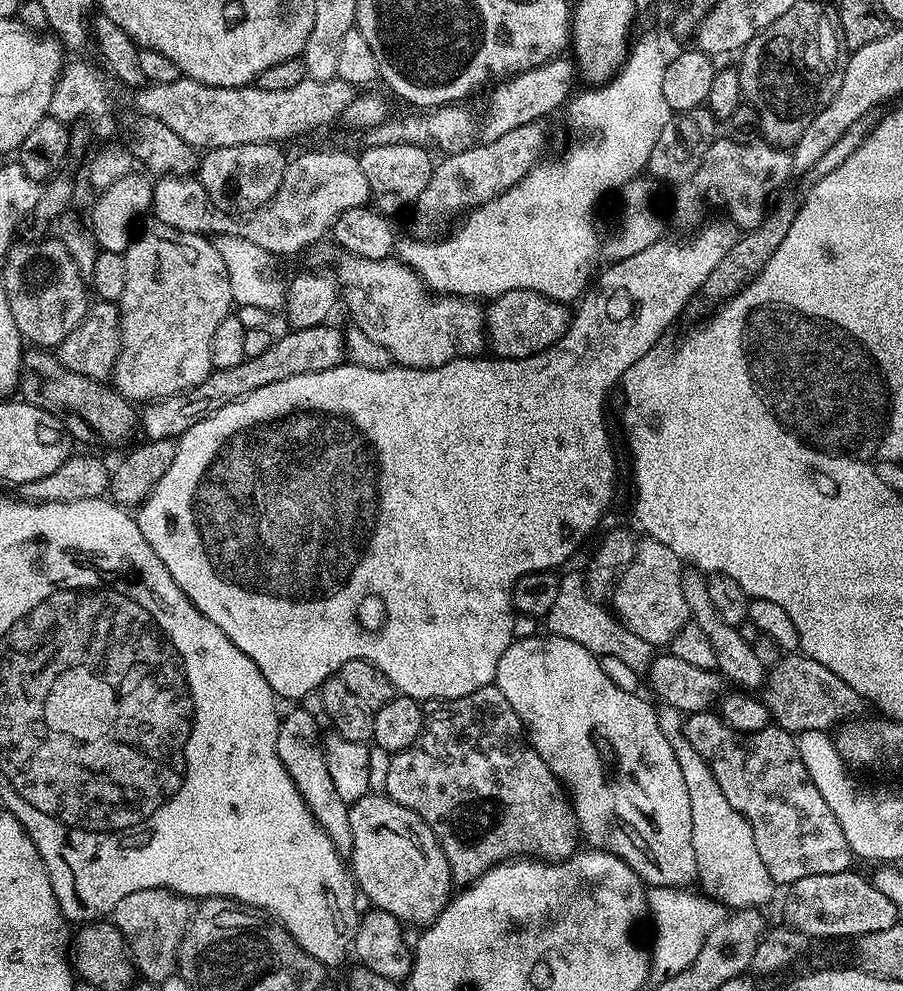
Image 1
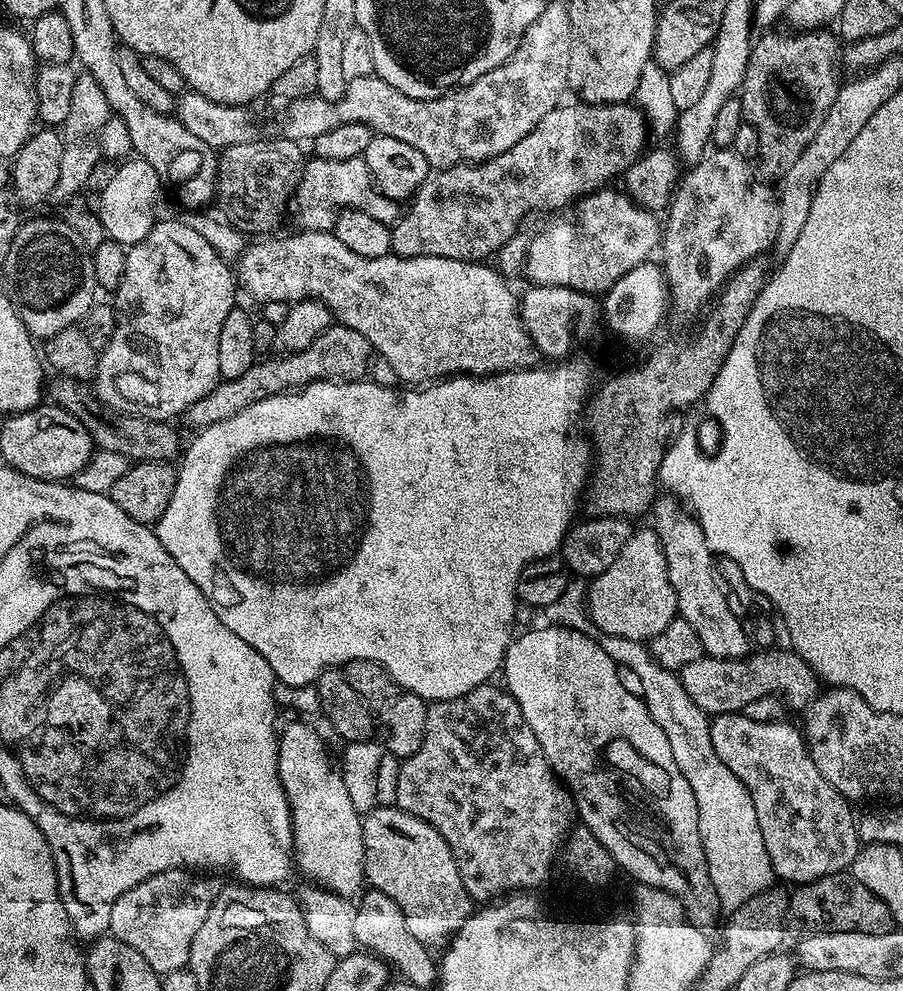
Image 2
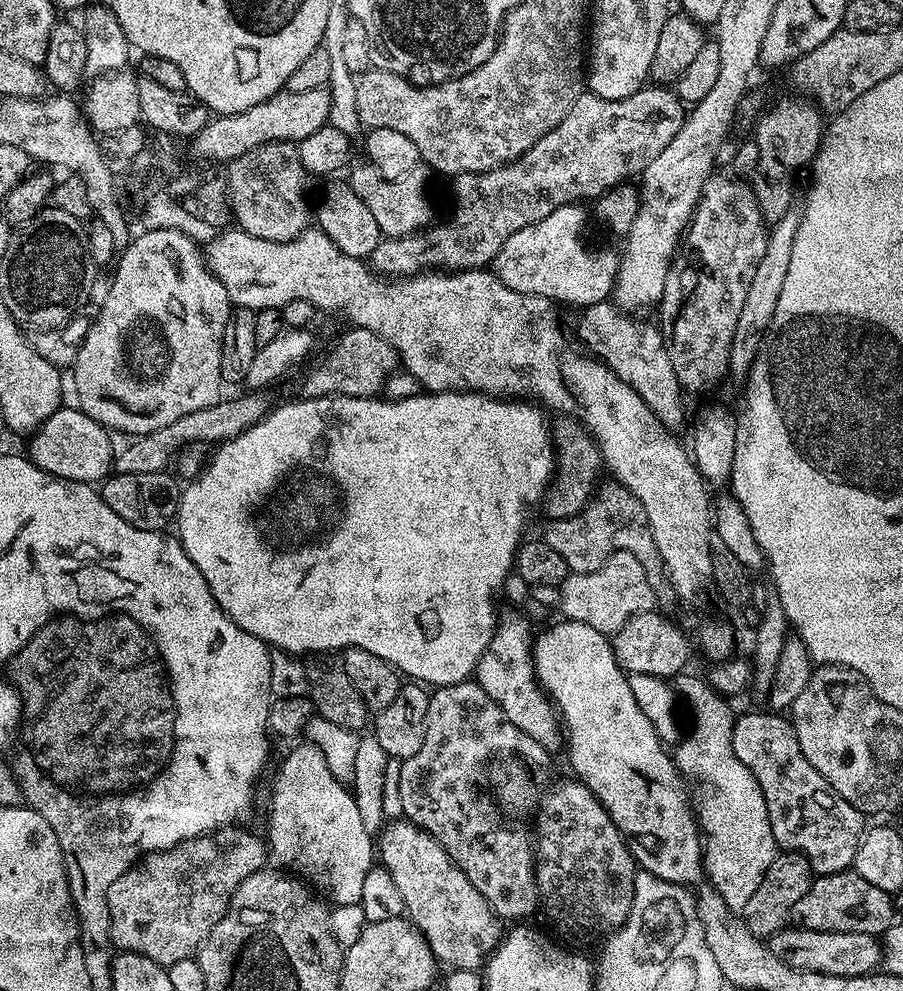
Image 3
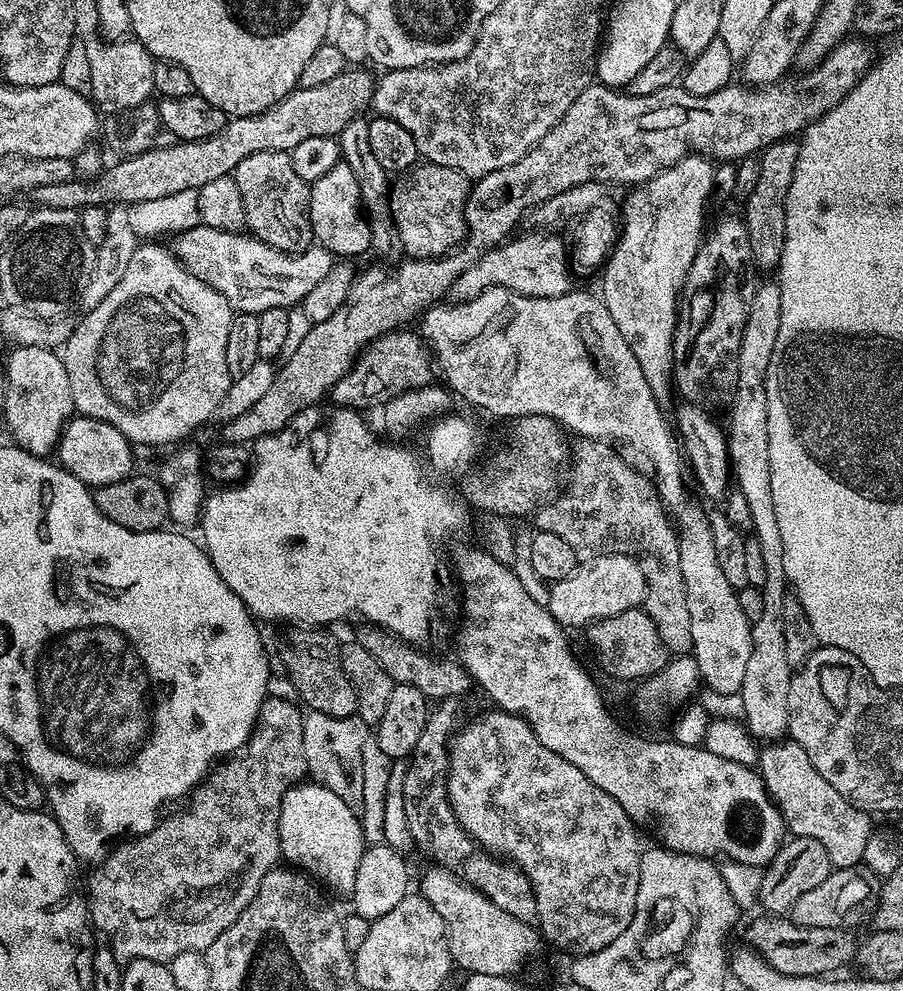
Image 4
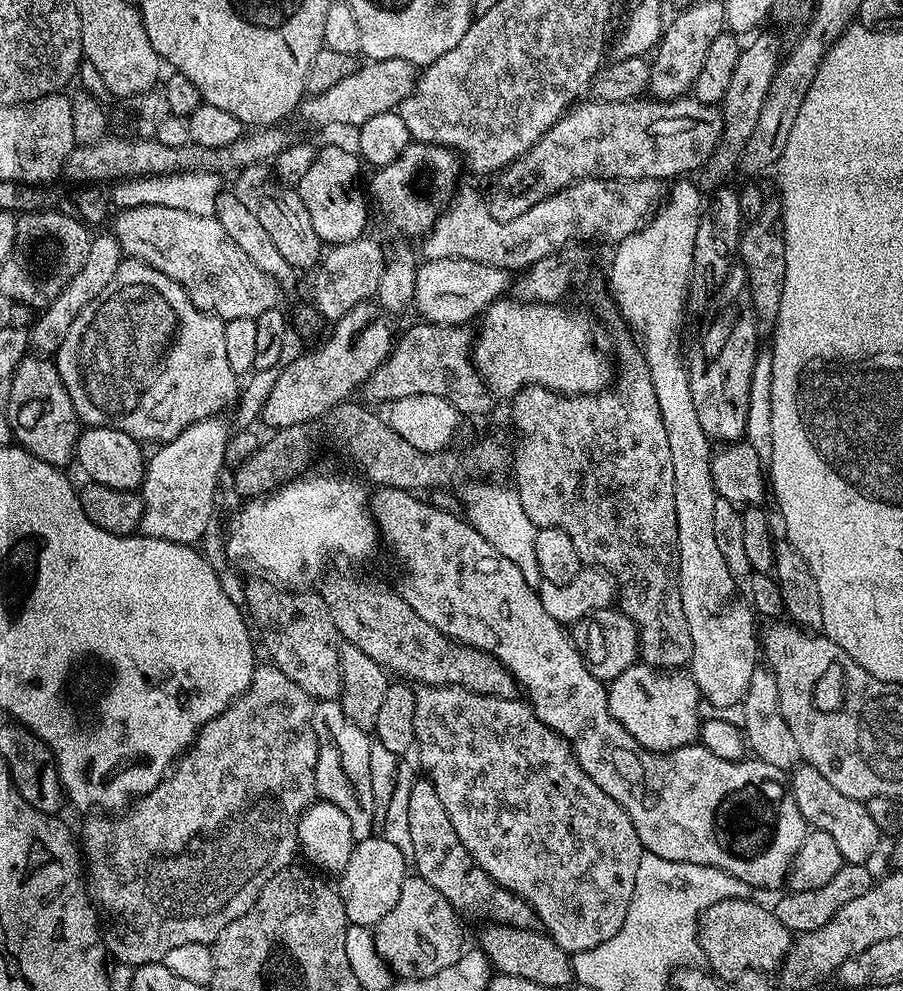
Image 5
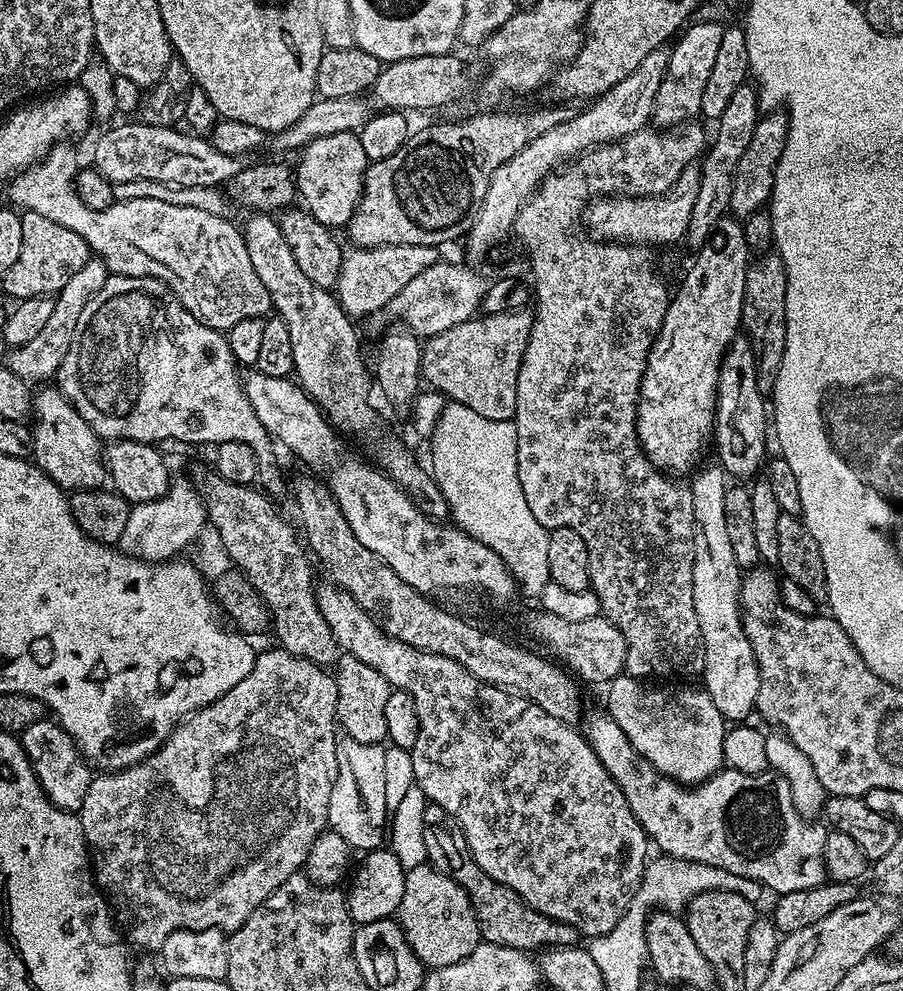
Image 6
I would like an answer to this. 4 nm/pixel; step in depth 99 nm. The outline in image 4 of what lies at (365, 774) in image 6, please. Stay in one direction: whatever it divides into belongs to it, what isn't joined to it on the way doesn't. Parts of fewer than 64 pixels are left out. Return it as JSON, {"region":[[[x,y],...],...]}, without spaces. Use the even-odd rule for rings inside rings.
{"region":[[[309,711],[303,722],[303,756],[307,773],[319,783],[338,795],[350,808],[358,810],[363,795],[362,746],[366,739],[366,726],[359,717],[334,718],[321,711]]]}

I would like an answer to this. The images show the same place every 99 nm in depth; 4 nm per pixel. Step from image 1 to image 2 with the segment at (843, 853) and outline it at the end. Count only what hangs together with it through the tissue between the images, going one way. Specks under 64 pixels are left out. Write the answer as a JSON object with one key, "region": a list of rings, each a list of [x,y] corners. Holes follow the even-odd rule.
{"region":[[[722,712],[711,717],[710,738],[714,742],[714,750],[718,754],[718,758],[722,758],[724,765],[740,779],[742,786],[746,786],[746,790],[754,802],[754,810],[758,814],[758,830],[762,830],[762,842],[766,842],[766,854],[772,863],[773,873],[779,879],[781,876],[782,879],[789,880],[792,886],[799,886],[808,884],[810,881],[817,880],[823,876],[835,876],[851,869],[852,864],[855,862],[855,856],[862,847],[862,841],[858,831],[857,817],[855,815],[852,817],[853,805],[845,800],[839,792],[836,792],[834,786],[830,786],[830,782],[826,782],[826,778],[822,778],[818,766],[812,761],[812,754],[808,750],[803,731],[797,725],[795,728],[792,724],[784,723],[783,719],[775,720],[774,722],[754,722],[754,718],[744,715],[743,712]]]}

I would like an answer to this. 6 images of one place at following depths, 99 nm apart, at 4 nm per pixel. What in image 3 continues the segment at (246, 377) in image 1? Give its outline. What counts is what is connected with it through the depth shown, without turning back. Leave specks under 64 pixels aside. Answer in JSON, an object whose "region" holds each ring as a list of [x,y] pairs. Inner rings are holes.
{"region":[[[352,326],[347,330],[349,332],[342,333],[333,342],[332,349],[321,358],[320,365],[305,374],[300,384],[301,397],[313,400],[319,396],[376,396],[379,388],[387,382],[388,375],[398,368],[398,357],[390,342],[365,328]]]}

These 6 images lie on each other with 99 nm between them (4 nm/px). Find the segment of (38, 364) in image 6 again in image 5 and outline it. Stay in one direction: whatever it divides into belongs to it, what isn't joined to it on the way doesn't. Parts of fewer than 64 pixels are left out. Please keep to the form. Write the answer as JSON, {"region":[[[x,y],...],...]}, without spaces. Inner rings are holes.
{"region":[[[93,235],[89,239],[86,262],[82,262],[82,270],[78,270],[78,274],[74,274],[74,278],[64,287],[62,294],[58,294],[58,298],[54,298],[54,302],[39,313],[40,321],[34,326],[31,325],[30,344],[37,353],[55,354],[59,350],[66,334],[70,334],[70,326],[74,326],[74,318],[78,318],[80,311],[90,302],[94,302],[94,298],[102,294],[102,290],[106,290],[114,274],[118,274],[118,266],[123,259],[125,254],[120,249],[115,235]]]}

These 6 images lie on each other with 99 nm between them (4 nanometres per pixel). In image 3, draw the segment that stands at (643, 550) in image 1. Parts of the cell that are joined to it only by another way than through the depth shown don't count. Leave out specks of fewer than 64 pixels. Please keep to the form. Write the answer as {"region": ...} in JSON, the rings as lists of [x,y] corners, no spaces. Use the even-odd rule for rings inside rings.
{"region":[[[613,552],[600,563],[598,570],[571,573],[559,585],[559,591],[558,608],[564,611],[563,619],[586,622],[586,626],[594,626],[594,630],[605,634],[615,634],[630,617],[657,607],[656,592],[650,586],[642,562],[629,552]]]}

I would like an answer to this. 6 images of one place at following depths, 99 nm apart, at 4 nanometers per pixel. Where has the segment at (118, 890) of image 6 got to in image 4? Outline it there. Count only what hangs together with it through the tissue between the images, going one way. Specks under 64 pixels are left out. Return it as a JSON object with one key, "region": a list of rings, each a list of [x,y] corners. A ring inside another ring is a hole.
{"region":[[[265,699],[264,705],[260,707],[260,716],[256,720],[256,727],[253,728],[248,738],[246,747],[239,754],[217,763],[209,771],[206,779],[191,793],[187,801],[188,808],[176,812],[173,816],[165,815],[155,826],[144,836],[134,836],[117,843],[109,851],[108,855],[91,869],[92,877],[86,880],[86,903],[91,923],[97,929],[104,931],[107,947],[112,949],[117,960],[127,962],[130,960],[153,960],[159,964],[167,964],[178,954],[183,952],[204,952],[250,906],[254,894],[258,894],[258,886],[262,886],[262,878],[271,868],[281,863],[279,840],[279,812],[282,806],[283,796],[292,787],[305,779],[308,771],[306,758],[303,756],[303,722],[304,716],[288,700]]]}

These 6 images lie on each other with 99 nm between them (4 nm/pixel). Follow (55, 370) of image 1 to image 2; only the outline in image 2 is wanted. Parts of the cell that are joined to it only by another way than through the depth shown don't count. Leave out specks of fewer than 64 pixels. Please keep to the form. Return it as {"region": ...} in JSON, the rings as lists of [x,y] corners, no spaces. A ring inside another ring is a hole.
{"region":[[[61,375],[55,379],[46,388],[47,395],[52,395],[51,403],[74,414],[74,418],[86,426],[93,445],[99,451],[114,450],[114,454],[127,456],[132,462],[172,462],[181,455],[180,436],[171,428],[171,423],[131,416],[129,412],[115,412],[97,398],[95,391],[85,381]]]}

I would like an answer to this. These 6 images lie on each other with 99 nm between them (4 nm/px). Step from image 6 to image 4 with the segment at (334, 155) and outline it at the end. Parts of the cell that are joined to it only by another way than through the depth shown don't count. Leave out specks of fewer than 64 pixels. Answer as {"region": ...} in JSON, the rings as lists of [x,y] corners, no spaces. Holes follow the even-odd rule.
{"region":[[[339,163],[326,170],[322,178],[311,181],[308,189],[308,217],[312,223],[312,234],[315,243],[331,252],[336,258],[353,258],[360,256],[365,251],[371,249],[371,227],[368,224],[365,213],[362,211],[360,203],[360,187],[358,181],[354,178],[354,170],[346,163]]]}

